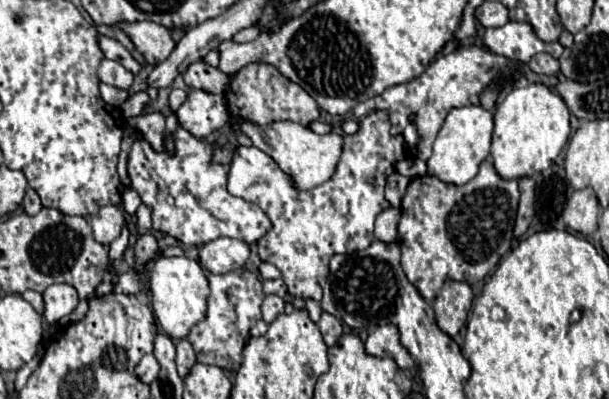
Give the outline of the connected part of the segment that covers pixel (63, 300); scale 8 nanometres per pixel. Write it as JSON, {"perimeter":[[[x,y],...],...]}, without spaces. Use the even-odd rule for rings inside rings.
{"perimeter":[[[67,283],[47,287],[47,291],[43,293],[43,299],[45,299],[45,319],[47,319],[47,323],[57,323],[65,315],[69,315],[79,303],[75,287],[69,287]]]}

